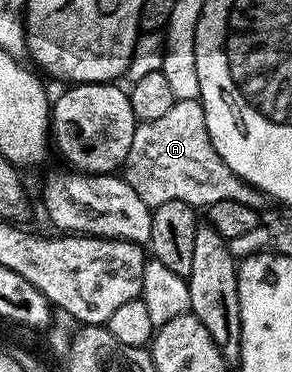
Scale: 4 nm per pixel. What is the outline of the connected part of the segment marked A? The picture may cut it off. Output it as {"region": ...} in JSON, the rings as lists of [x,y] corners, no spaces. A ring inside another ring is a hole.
{"region":[[[176,100],[163,117],[153,118],[153,122],[136,123],[133,143],[129,145],[129,154],[123,163],[121,175],[137,197],[138,203],[151,210],[161,206],[161,202],[170,200],[185,202],[196,210],[206,209],[213,202],[245,202],[245,206],[259,210],[265,203],[263,193],[233,174],[217,150],[213,150],[213,142],[205,126],[203,105],[198,100]]]}

